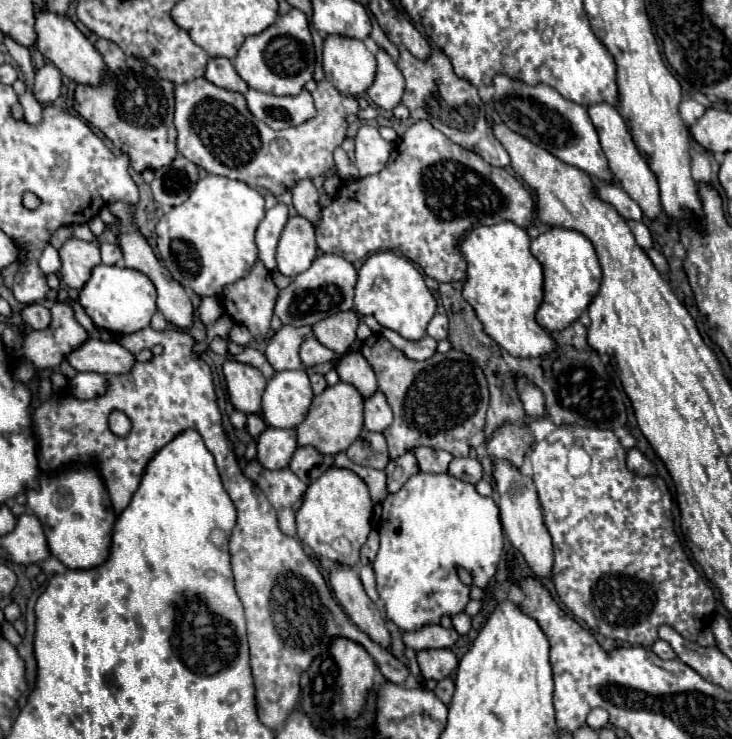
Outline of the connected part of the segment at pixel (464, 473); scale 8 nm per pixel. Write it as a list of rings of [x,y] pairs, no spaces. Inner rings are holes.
[[[458,457],[450,463],[448,473],[452,473],[452,477],[460,479],[460,481],[468,481],[468,483],[478,483],[482,479],[482,465],[478,459],[470,459],[470,457]]]

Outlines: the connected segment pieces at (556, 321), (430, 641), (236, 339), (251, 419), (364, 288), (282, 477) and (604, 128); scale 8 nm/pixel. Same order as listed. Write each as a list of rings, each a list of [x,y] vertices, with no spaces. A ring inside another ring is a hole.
[[[552,227],[532,241],[532,255],[544,271],[544,301],[536,311],[536,323],[554,333],[574,323],[598,293],[602,271],[592,243],[578,231]]]
[[[424,625],[424,629],[404,633],[404,645],[412,647],[414,651],[420,649],[444,649],[452,647],[458,639],[454,629],[446,629],[442,625]]]
[[[234,325],[232,329],[230,329],[230,333],[228,333],[228,339],[232,341],[232,343],[236,343],[236,345],[248,345],[250,341],[252,341],[252,335],[250,335],[250,331],[248,329],[244,329],[244,325]]]
[[[248,415],[248,423],[246,423],[246,431],[250,437],[258,437],[262,431],[266,429],[266,423],[258,417],[258,415]]]
[[[392,251],[370,255],[358,271],[354,287],[354,309],[360,315],[374,315],[382,327],[400,333],[404,339],[422,339],[426,325],[436,313],[436,301],[428,291],[420,271],[406,259]]]
[[[258,461],[248,463],[244,475],[258,485],[258,489],[266,495],[270,505],[276,509],[280,531],[290,537],[296,537],[294,515],[302,505],[306,483],[302,483],[290,469],[268,471],[262,465],[258,465]]]
[[[596,103],[596,105],[588,107],[588,115],[590,115],[590,119],[592,119],[592,123],[594,123],[596,131],[598,131],[600,145],[602,145],[606,157],[608,157],[608,163],[610,163],[610,169],[612,169],[616,181],[640,205],[642,213],[650,221],[658,219],[662,215],[662,205],[660,205],[660,189],[658,189],[656,175],[648,169],[648,163],[644,161],[644,157],[640,157],[640,151],[636,149],[636,145],[632,141],[632,135],[628,133],[628,127],[626,127],[624,119],[620,117],[618,109],[608,105],[608,103]]]

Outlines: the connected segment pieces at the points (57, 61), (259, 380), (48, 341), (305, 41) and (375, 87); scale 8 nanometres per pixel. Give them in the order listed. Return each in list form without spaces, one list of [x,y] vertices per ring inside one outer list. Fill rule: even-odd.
[[[42,9],[36,13],[36,47],[38,51],[54,63],[66,77],[74,79],[76,83],[90,83],[98,85],[104,77],[104,61],[100,53],[92,47],[92,43],[80,33],[80,29],[64,15],[52,13],[48,9]]]
[[[228,359],[224,363],[224,379],[234,409],[246,415],[260,411],[266,379],[256,367]]]
[[[56,303],[50,311],[52,323],[48,329],[30,331],[20,349],[20,361],[32,363],[36,369],[58,367],[72,349],[90,337],[90,333],[78,325],[68,305]]]
[[[290,9],[286,15],[278,17],[278,21],[266,31],[246,37],[234,59],[234,69],[252,89],[272,95],[298,95],[304,83],[312,79],[314,61],[316,55],[308,29],[308,19],[302,11]]]
[[[384,49],[376,51],[376,63],[378,63],[378,67],[376,67],[376,79],[368,87],[366,95],[378,107],[392,109],[402,99],[404,77],[402,77],[400,69],[396,67],[396,63],[392,61],[392,57]]]

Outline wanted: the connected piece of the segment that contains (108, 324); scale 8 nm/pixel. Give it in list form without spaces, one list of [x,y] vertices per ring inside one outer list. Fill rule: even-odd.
[[[100,263],[92,269],[90,279],[80,289],[78,303],[84,307],[86,315],[94,321],[96,327],[116,335],[134,333],[148,327],[152,315],[156,313],[156,287],[144,273],[136,269]]]

